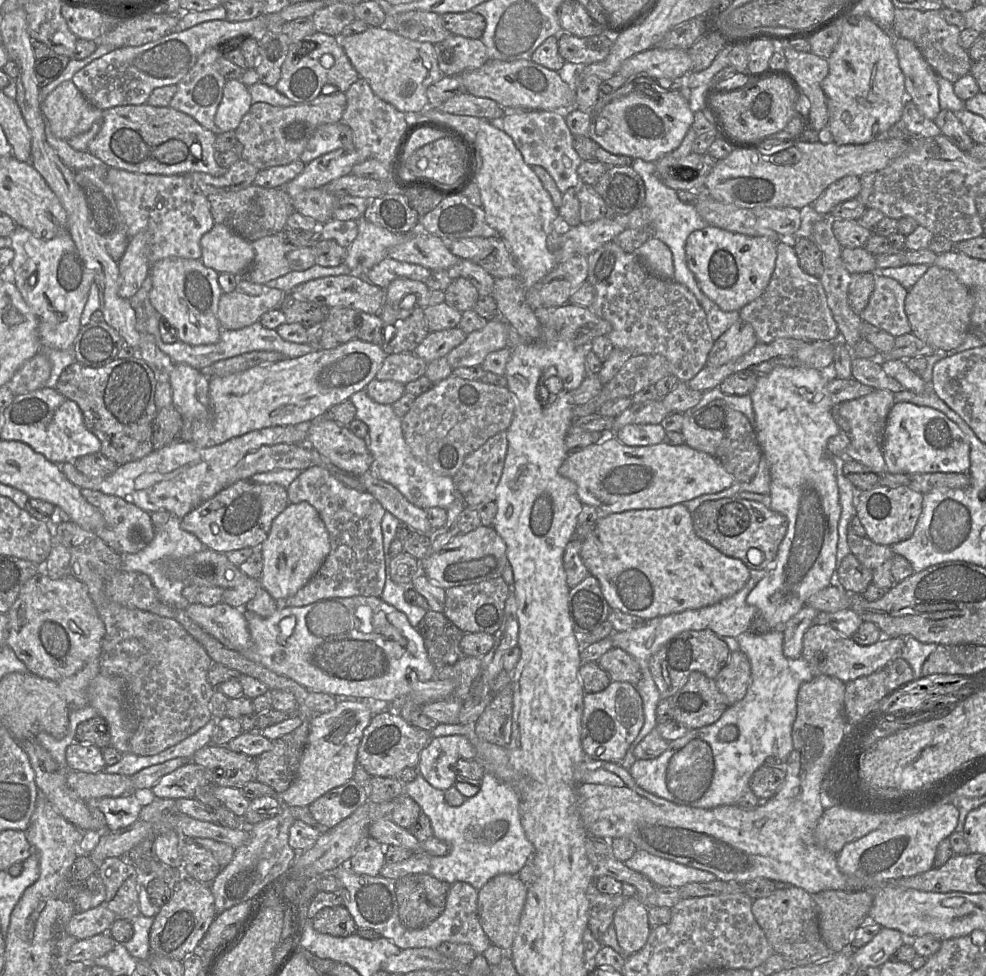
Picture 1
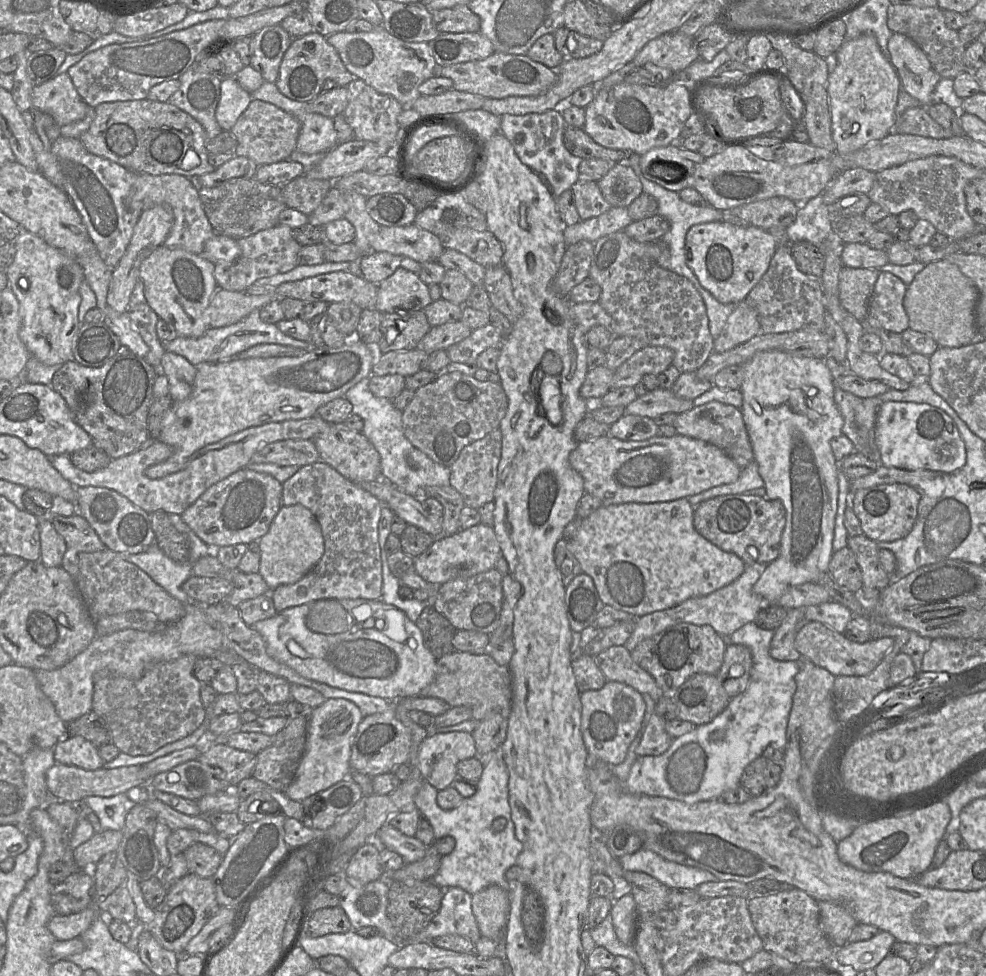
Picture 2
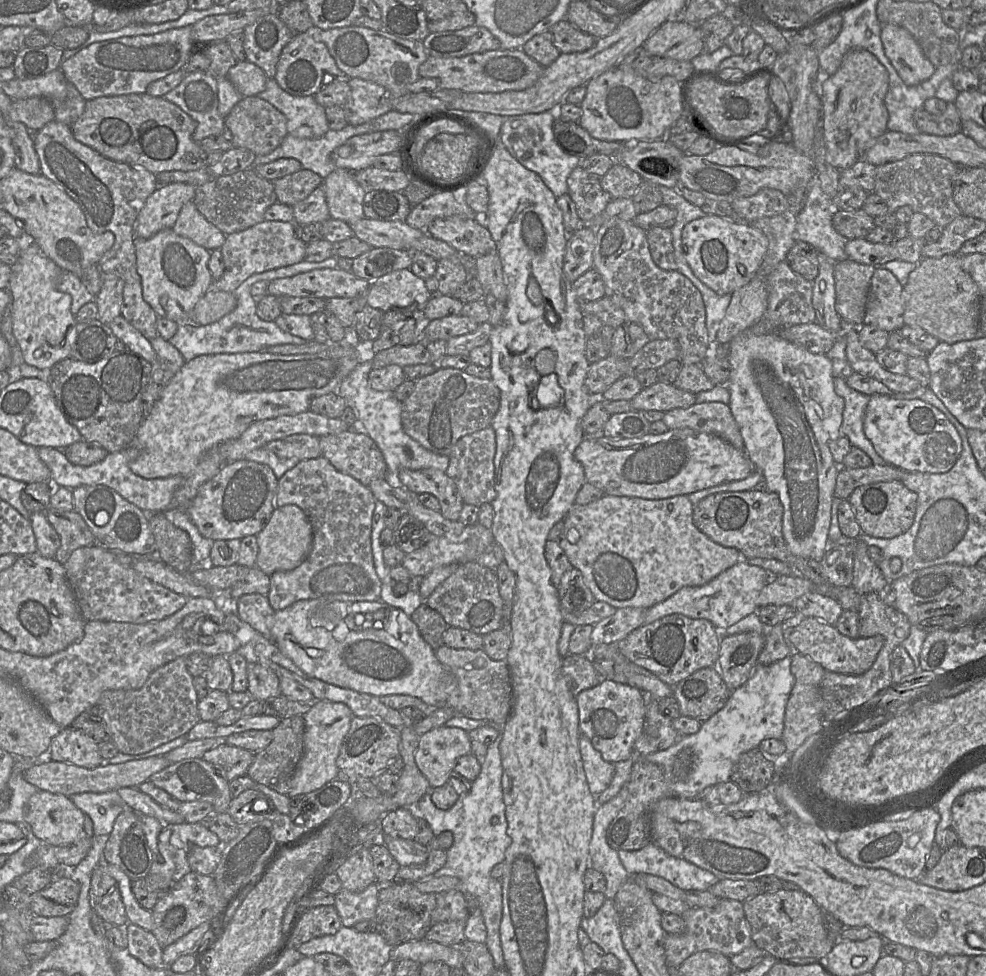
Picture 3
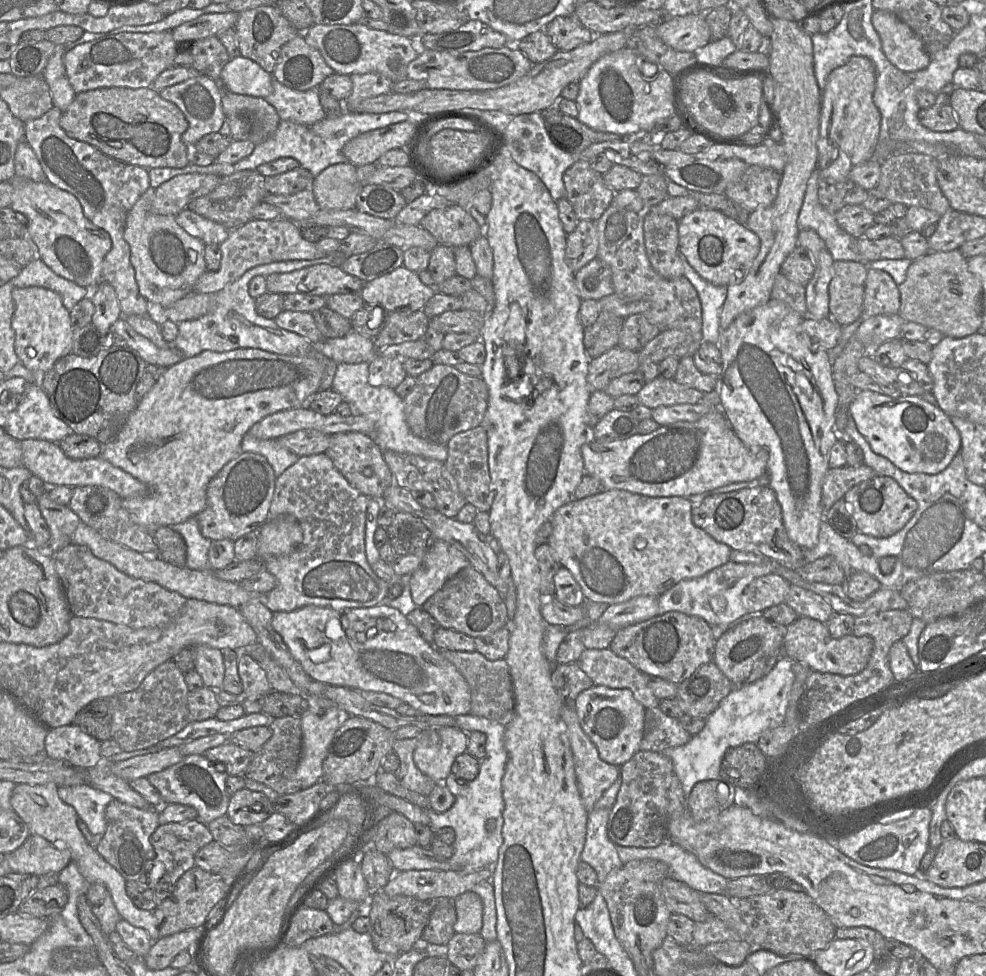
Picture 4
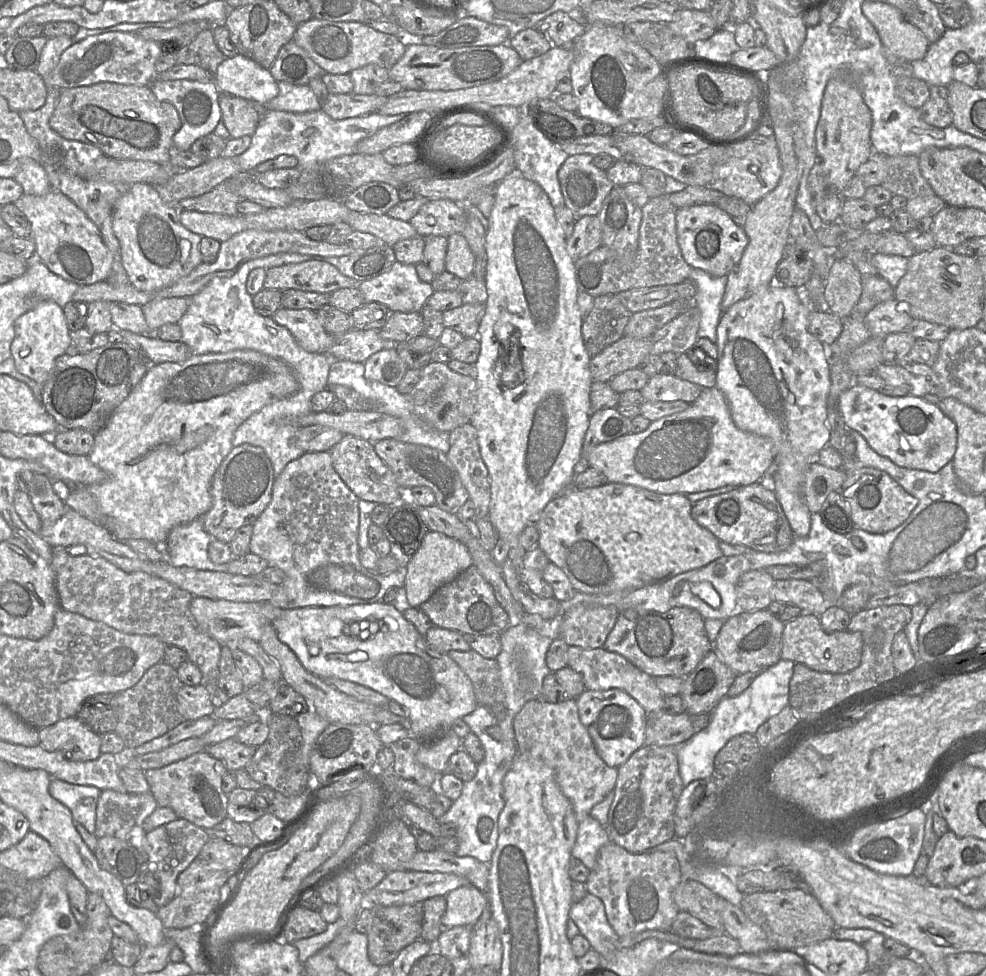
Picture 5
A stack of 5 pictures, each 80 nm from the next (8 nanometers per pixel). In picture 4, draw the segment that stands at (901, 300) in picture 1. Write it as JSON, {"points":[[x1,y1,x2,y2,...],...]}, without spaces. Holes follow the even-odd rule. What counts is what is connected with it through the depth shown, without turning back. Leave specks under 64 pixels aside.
{"points":[[869,268,865,281,863,311,859,319,898,314,899,309,900,293,893,278,885,271]]}

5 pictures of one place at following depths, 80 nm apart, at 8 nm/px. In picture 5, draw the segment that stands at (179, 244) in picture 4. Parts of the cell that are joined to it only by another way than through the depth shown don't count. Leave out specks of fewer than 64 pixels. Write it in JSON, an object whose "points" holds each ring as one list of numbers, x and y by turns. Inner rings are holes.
{"points":[[133,183,114,205,112,229,120,244,122,265,130,283,151,292,191,273,201,262,201,236,187,230,178,219,178,208,165,203,156,187]]}

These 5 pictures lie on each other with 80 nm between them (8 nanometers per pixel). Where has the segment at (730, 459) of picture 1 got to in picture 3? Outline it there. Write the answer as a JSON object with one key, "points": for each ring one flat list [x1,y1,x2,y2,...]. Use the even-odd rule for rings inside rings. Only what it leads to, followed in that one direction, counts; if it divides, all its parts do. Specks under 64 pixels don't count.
{"points":[[704,402,664,412,661,421,669,429,690,428,716,435,738,450,744,450,739,426,727,404]]}

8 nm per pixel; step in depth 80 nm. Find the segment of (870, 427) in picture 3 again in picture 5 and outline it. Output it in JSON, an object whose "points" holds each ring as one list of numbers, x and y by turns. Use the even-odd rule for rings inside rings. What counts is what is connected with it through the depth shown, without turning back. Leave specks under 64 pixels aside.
{"points":[[854,383,840,395,838,405,847,428,859,432,874,451,898,466,935,473,953,459,957,446,956,424,941,411,937,402,929,402,923,397,910,394,888,396]]}

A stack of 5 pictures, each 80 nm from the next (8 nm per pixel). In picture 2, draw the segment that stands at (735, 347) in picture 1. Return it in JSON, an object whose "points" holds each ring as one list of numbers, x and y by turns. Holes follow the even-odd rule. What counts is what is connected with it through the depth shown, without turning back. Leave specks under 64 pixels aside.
{"points":[[741,301,735,304,719,336,713,342,714,352,725,352,743,344,760,333,756,311]]}

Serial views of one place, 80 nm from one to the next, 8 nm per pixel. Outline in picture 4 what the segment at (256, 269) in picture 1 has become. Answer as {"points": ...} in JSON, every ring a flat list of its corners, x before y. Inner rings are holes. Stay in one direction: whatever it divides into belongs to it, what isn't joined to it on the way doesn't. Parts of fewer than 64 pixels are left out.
{"points":[[280,217,271,221,252,219,230,230,228,238,220,245,221,264,217,271,205,271,194,285,194,293,216,293,227,284,239,279,246,271,259,265,289,260,313,260,321,258,316,244,305,240,299,225]]}

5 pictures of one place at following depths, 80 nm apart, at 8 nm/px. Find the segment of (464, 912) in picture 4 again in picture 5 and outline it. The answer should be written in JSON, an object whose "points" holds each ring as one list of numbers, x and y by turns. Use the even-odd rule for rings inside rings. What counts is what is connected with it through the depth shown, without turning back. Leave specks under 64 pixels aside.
{"points":[[472,884,461,886,447,895,446,911,441,919,443,929,474,926,488,907,487,894]]}

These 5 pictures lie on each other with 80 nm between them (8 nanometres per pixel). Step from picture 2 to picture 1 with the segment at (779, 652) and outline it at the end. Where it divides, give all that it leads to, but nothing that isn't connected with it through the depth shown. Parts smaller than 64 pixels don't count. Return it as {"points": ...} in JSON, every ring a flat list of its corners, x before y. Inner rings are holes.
{"points":[[805,605,782,627,783,654,787,658,801,657,804,634,816,622,818,614,819,611]]}

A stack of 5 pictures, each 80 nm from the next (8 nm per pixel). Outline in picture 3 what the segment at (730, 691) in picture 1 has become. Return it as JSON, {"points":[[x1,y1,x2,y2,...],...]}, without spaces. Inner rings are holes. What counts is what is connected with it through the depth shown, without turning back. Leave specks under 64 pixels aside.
{"points":[[744,632,721,635,717,667,730,691,750,677,765,644,765,634]]}

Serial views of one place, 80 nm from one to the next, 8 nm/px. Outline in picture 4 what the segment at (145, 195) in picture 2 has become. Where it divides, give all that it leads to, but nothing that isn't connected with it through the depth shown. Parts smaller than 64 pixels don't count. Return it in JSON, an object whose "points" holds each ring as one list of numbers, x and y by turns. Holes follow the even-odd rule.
{"points":[[187,208,177,214,175,220,190,236,198,238,205,245,220,245,230,234,230,230,223,225,202,217]]}

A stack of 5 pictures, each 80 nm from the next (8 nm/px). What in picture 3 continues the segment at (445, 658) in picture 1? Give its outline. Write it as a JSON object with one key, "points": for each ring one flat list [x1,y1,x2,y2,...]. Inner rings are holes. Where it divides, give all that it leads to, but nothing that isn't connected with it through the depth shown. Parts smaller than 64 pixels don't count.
{"points":[[423,603,410,618,418,627,422,638,433,650,436,651,444,645,443,633,449,626,437,611]]}

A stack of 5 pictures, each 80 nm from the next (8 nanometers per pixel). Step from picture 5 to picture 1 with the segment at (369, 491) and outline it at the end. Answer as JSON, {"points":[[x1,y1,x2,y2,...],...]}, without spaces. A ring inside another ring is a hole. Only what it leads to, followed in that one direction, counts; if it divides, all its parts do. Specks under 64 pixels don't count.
{"points":[[323,417,312,421,306,443,323,459,350,474,360,476,372,471,372,456,365,439,333,420]]}

